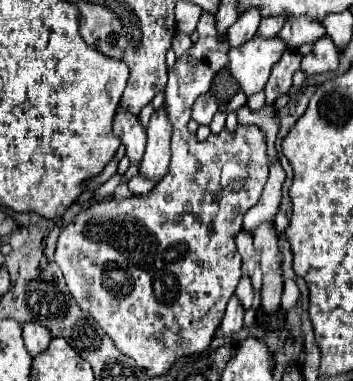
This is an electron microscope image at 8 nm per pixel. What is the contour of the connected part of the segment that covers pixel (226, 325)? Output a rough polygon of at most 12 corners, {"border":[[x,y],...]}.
{"border":[[236,294],[230,298],[222,330],[226,334],[242,328],[244,308]]}

